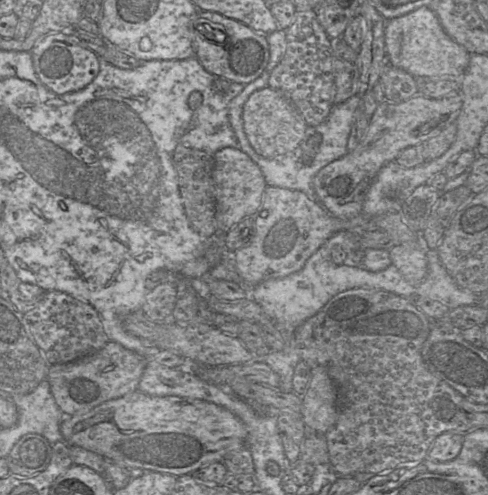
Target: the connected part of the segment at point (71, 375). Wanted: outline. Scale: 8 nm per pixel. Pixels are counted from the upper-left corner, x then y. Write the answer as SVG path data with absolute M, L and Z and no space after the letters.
M109 341L100 350L75 362L51 365L46 380L58 407L64 415L73 416L138 390L147 363L145 357Z

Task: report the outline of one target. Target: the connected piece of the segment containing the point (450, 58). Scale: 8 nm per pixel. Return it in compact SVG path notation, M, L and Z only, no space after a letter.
M420 7L385 24L386 60L414 77L452 77L460 79L466 72L470 55L443 29L437 15L427 7Z

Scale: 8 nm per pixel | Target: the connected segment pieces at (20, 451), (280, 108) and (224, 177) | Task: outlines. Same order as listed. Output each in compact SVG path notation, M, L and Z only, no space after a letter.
M40 434L23 436L6 457L10 473L20 478L28 478L42 472L51 461L52 447Z
M265 87L254 91L243 106L243 128L247 139L257 154L274 158L296 149L304 139L307 124L292 104L280 91Z
M226 147L213 155L212 179L216 204L217 231L226 233L244 218L256 213L263 201L267 187L263 173L257 164L240 148Z

